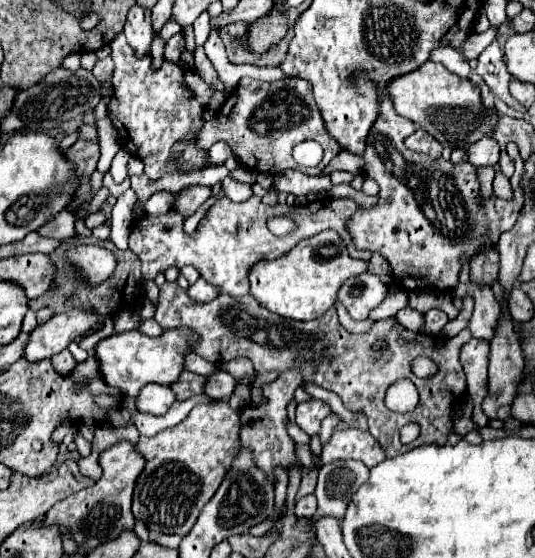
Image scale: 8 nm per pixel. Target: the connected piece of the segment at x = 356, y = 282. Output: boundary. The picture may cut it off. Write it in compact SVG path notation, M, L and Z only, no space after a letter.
M374 273L350 277L350 281L344 281L342 289L338 291L340 303L356 321L368 319L370 311L376 309L386 299L386 295L388 295L386 283Z

